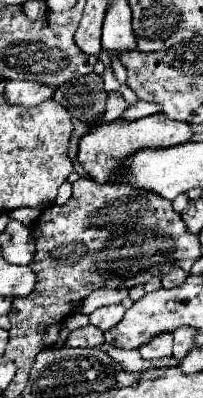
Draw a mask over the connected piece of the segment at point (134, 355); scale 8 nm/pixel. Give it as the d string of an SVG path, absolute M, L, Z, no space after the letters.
M100 344L96 346L100 350L104 350L106 354L110 354L124 370L128 372L144 372L148 368L168 368L168 366L174 366L176 360L172 358L160 358L160 360L144 360L140 358L138 350L120 350L120 348L114 348L110 344Z

